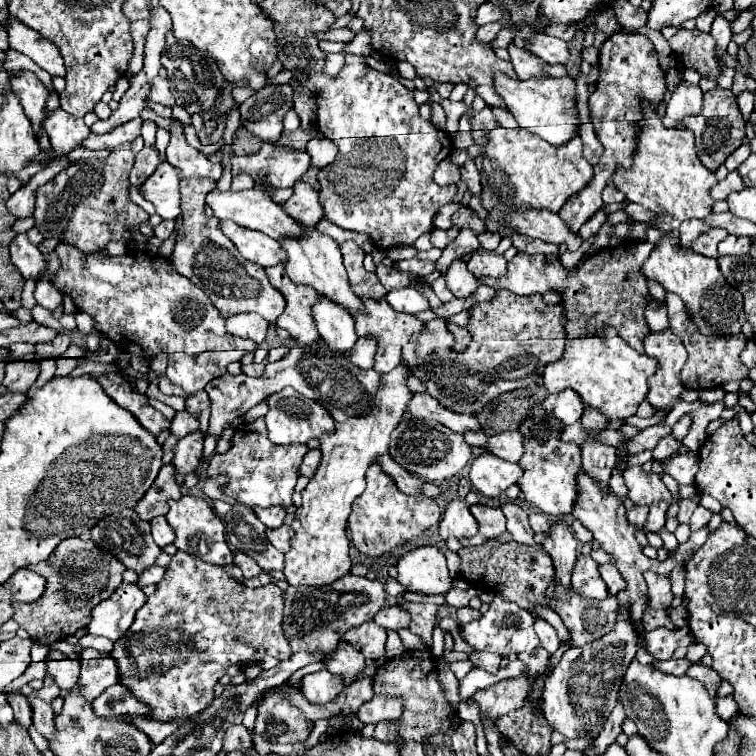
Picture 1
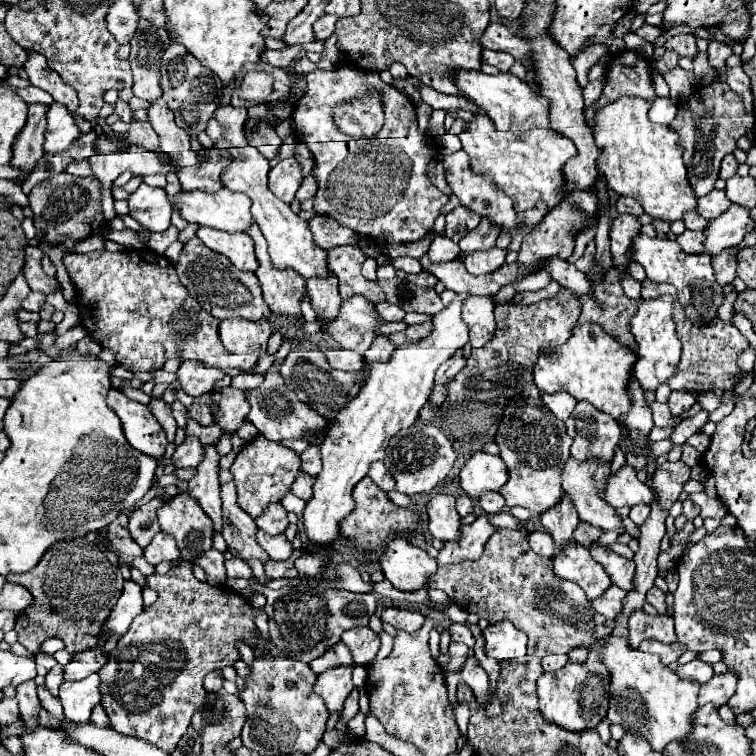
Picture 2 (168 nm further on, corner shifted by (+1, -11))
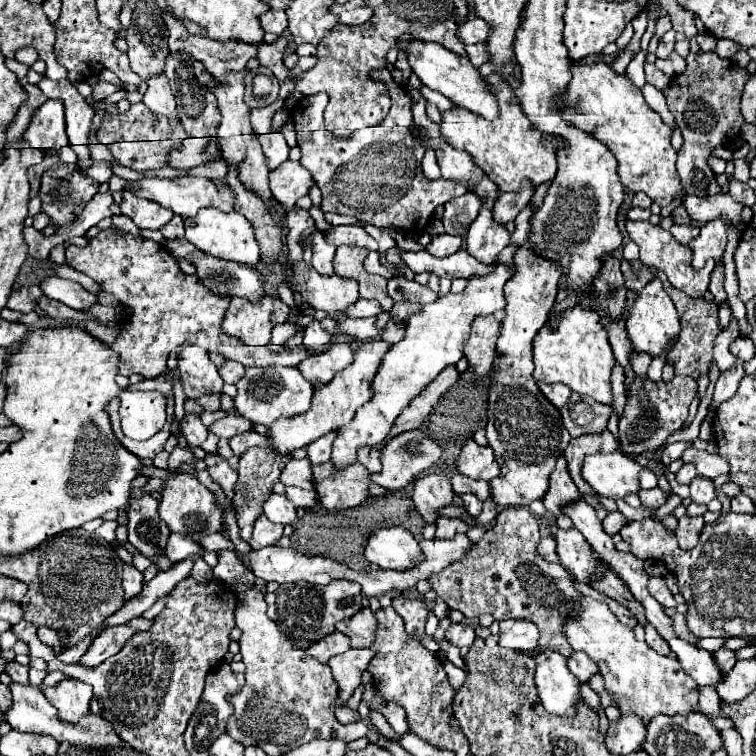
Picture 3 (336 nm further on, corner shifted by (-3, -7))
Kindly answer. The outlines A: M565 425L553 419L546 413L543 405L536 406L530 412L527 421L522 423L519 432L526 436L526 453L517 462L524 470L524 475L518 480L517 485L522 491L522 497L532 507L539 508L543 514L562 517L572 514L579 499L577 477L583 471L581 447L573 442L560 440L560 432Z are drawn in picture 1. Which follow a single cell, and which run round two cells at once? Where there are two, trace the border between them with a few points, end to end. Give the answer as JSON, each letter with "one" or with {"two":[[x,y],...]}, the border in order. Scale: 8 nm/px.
{"A":"one"}

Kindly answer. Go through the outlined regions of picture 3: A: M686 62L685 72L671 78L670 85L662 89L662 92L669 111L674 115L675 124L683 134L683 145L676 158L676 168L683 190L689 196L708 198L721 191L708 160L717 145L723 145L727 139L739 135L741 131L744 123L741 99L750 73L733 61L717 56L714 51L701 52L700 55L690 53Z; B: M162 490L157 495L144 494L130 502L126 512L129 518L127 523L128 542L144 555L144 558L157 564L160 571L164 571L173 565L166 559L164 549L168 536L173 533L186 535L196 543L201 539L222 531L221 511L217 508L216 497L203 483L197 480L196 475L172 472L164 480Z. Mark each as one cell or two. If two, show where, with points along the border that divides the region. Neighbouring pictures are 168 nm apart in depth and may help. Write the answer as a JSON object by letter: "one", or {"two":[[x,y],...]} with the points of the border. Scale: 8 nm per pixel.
{"A":"one","B":{"two":[[158,496],[158,516],[171,531]]}}

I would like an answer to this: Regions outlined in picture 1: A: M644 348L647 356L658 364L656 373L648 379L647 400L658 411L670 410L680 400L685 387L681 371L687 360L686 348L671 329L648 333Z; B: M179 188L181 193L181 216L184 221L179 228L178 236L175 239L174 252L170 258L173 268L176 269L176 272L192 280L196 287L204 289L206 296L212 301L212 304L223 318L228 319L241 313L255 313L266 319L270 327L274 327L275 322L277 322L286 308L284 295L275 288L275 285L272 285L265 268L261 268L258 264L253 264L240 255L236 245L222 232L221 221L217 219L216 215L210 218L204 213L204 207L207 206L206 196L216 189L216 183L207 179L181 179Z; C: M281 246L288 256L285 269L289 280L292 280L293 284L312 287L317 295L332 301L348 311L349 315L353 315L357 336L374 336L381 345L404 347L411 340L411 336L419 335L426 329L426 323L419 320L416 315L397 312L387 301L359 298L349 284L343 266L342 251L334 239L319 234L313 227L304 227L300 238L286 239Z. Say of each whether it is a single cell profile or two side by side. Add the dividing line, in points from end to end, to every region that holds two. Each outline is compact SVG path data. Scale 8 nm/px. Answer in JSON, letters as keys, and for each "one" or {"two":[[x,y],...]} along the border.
{"A":"one","B":"one","C":{"two":[[362,298],[365,312],[353,315]]}}

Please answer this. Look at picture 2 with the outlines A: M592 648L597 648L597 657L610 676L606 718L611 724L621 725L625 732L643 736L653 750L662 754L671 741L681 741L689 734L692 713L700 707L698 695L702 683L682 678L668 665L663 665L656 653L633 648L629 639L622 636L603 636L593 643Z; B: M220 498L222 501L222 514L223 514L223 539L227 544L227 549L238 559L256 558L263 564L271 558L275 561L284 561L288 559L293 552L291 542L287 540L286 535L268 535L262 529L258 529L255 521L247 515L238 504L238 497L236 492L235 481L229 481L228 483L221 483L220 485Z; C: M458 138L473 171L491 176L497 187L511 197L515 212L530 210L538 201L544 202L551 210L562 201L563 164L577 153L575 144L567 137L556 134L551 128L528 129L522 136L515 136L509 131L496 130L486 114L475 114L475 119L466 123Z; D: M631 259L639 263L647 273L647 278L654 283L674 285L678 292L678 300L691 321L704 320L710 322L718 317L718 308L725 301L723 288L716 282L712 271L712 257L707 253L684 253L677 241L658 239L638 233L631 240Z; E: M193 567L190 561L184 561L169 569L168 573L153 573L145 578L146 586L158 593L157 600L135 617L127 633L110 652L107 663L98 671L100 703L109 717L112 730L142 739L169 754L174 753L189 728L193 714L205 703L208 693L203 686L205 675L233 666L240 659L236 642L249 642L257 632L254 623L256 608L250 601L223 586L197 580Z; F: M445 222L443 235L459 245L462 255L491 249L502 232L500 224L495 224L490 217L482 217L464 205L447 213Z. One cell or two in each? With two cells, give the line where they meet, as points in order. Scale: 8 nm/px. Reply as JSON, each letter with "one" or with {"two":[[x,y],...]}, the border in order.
{"A":"one","B":{"two":[[258,529],[254,535],[256,542],[270,557]]},"C":"one","D":"one","E":"one","F":{"two":[[482,217],[478,225],[458,244]]}}

